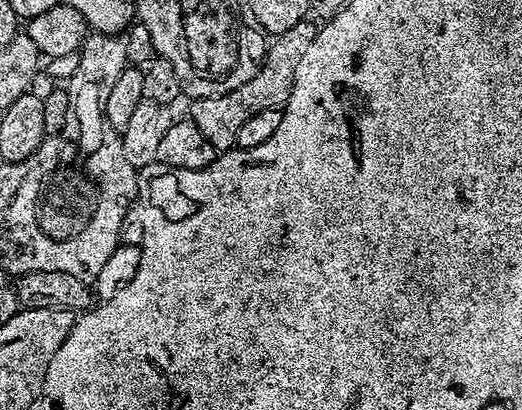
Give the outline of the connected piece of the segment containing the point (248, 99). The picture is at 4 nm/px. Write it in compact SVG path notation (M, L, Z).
M307 18L296 22L292 30L284 30L284 34L273 37L272 43L267 47L266 57L261 66L244 82L244 86L236 86L236 90L228 90L228 94L219 96L199 96L193 101L194 104L188 112L189 119L200 126L200 134L212 142L215 153L229 152L236 145L236 134L244 121L252 118L252 114L260 114L260 110L283 109L292 94L292 82L296 82L296 70L304 54L310 52L312 38L316 38L319 25L313 19Z

